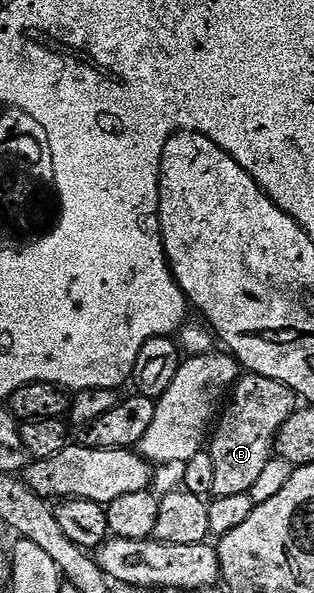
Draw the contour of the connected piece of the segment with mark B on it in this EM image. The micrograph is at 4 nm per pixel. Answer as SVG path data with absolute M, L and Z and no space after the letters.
M245 373L230 394L210 434L210 453L214 460L212 498L238 496L254 488L254 480L258 480L262 468L274 456L276 434L298 408L298 395L291 388L261 374Z

